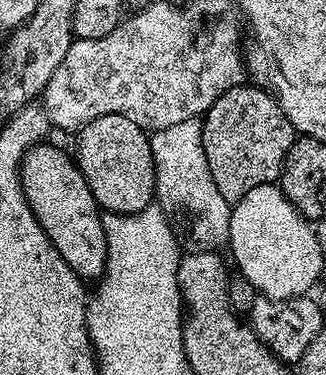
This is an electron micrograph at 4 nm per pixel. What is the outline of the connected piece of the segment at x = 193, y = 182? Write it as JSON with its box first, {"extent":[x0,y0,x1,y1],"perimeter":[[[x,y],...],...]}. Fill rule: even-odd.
{"extent":[150,118,232,248],"perimeter":[[[200,118],[182,120],[182,124],[170,124],[170,128],[151,131],[150,152],[156,169],[155,201],[165,211],[181,210],[188,214],[188,230],[195,245],[200,248],[220,248],[229,241],[232,206],[218,192],[214,176],[210,176],[210,164],[206,164],[206,148],[202,148]]]}

